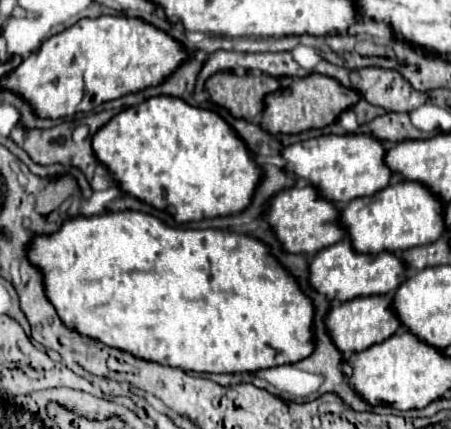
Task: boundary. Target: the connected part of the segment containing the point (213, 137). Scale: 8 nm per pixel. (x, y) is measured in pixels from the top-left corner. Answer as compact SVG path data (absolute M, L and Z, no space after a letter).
M166 95L148 97L140 105L128 107L114 115L94 133L92 151L94 157L108 169L120 191L148 203L154 209L170 209L176 223L240 213L246 203L250 203L254 187L262 177L242 139L234 139L234 135L230 135L230 127L226 127L226 121L220 115L190 107L182 99Z

